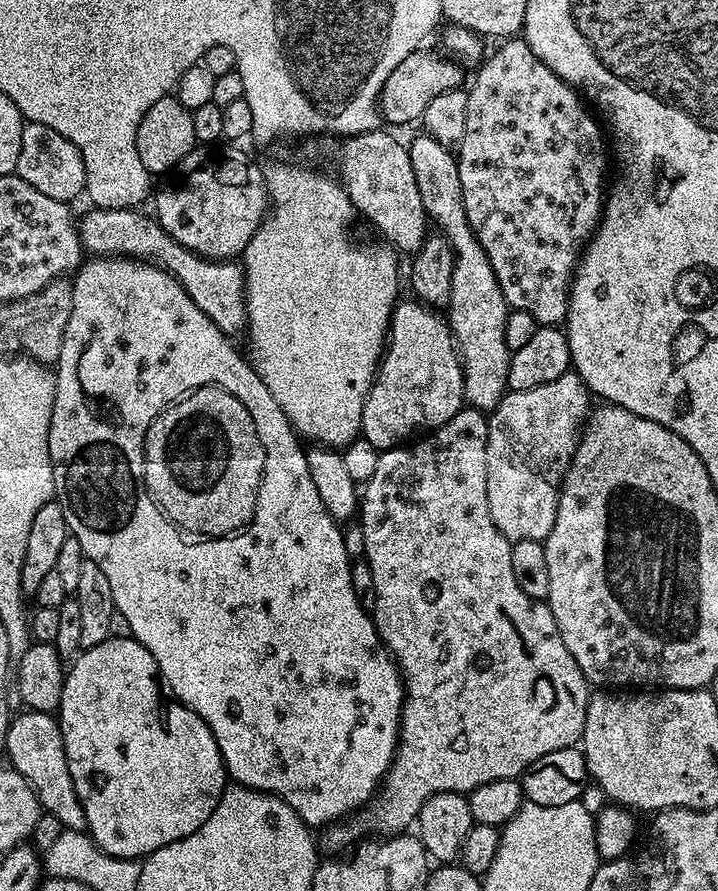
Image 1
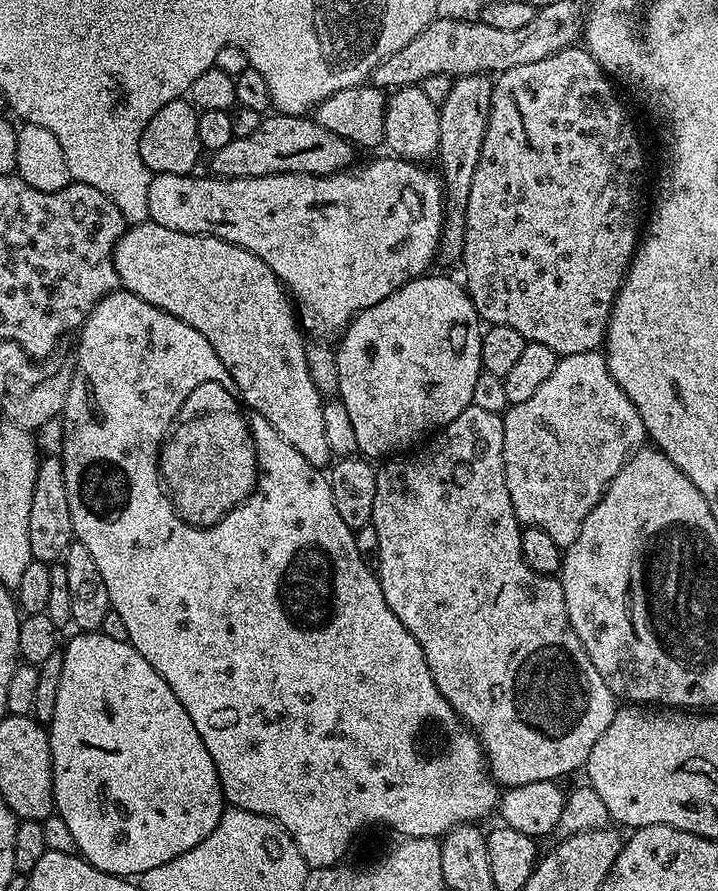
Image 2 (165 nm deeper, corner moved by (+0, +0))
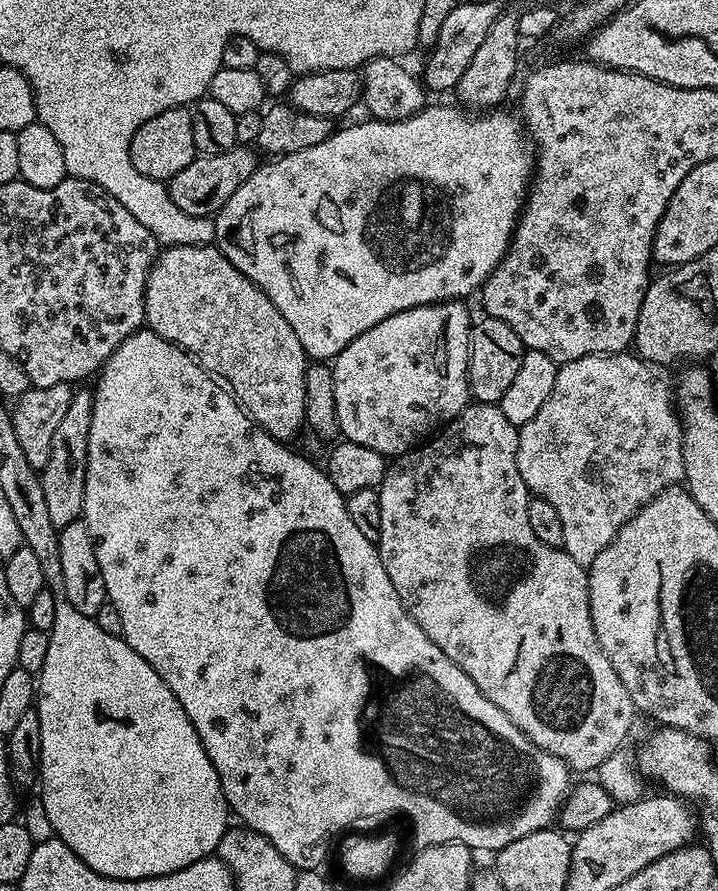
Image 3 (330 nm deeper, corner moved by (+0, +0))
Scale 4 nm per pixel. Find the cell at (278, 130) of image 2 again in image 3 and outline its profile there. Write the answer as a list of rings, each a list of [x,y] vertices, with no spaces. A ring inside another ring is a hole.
[[[237,146],[226,150],[226,154],[210,154],[209,156],[193,155],[190,166],[178,170],[176,176],[167,181],[166,191],[170,198],[187,216],[215,217],[216,213],[238,186],[250,178],[258,167],[257,153],[248,146]]]

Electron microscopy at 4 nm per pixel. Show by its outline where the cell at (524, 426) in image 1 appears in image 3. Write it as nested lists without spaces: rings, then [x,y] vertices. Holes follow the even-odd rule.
[[[631,351],[609,352],[603,356],[587,356],[586,358],[574,358],[570,362],[559,365],[554,378],[554,390],[550,398],[530,418],[530,422],[519,425],[518,431],[518,474],[522,474],[522,482],[526,482],[529,493],[537,500],[550,502],[554,506],[554,511],[558,513],[558,518],[562,522],[562,542],[566,554],[574,558],[574,562],[582,565],[589,565],[610,546],[610,542],[622,530],[622,526],[631,516],[636,515],[636,511],[642,506],[646,506],[658,494],[662,494],[667,488],[679,485],[684,479],[684,459],[682,458],[682,428],[680,417],[674,407],[674,392],[662,377],[656,376],[657,369],[649,364],[647,360],[640,359]]]

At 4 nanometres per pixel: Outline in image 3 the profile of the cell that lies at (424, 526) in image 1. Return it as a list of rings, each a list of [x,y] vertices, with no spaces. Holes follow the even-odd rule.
[[[472,402],[469,403],[467,408],[463,408],[453,420],[449,420],[447,424],[443,425],[442,430],[437,431],[427,442],[421,443],[413,448],[412,451],[405,452],[402,456],[395,457],[387,465],[384,480],[381,481],[378,487],[380,505],[382,506],[382,534],[378,541],[380,557],[382,558],[382,566],[386,566],[386,574],[390,574],[390,582],[394,582],[394,590],[398,590],[398,598],[402,602],[402,606],[408,611],[410,618],[414,618],[414,622],[418,622],[418,626],[422,626],[422,630],[428,635],[430,642],[434,642],[434,646],[438,646],[438,650],[442,650],[442,654],[446,654],[446,658],[450,658],[450,662],[454,662],[462,671],[470,674],[474,686],[478,686],[478,690],[482,690],[482,694],[486,694],[486,698],[490,698],[490,702],[494,702],[494,706],[502,709],[510,718],[510,722],[514,722],[514,726],[518,726],[518,730],[522,730],[522,734],[526,734],[526,738],[530,738],[530,742],[534,742],[534,746],[538,746],[544,752],[554,754],[554,758],[558,758],[563,764],[567,764],[569,769],[575,770],[577,773],[579,773],[578,771],[589,771],[588,773],[591,773],[599,768],[602,762],[606,762],[606,758],[610,758],[610,754],[619,752],[625,747],[624,739],[627,738],[628,731],[632,728],[632,716],[634,717],[632,699],[630,694],[626,694],[626,686],[622,686],[622,678],[618,678],[614,666],[610,666],[610,658],[606,658],[606,654],[602,650],[602,646],[598,644],[598,638],[594,634],[594,622],[590,618],[588,573],[585,565],[574,562],[574,558],[570,558],[570,554],[566,554],[563,548],[546,546],[546,542],[538,542],[538,538],[535,537],[534,530],[530,526],[530,517],[526,514],[530,493],[526,482],[522,482],[522,474],[518,474],[518,458],[516,455],[518,454],[519,437],[517,425],[506,422],[506,414],[502,414],[502,410],[497,405]]]

